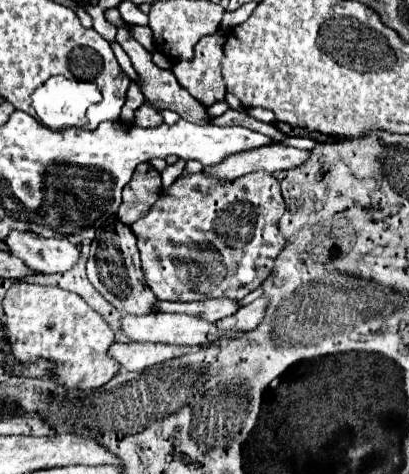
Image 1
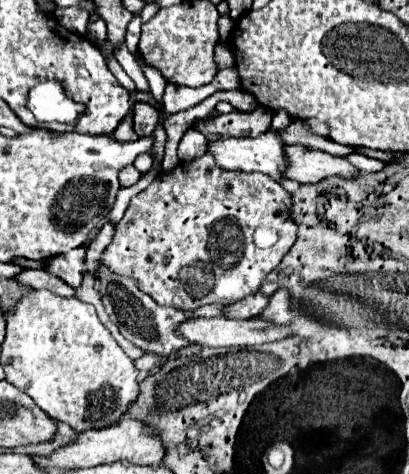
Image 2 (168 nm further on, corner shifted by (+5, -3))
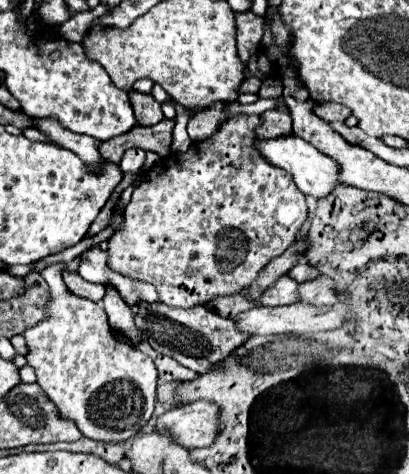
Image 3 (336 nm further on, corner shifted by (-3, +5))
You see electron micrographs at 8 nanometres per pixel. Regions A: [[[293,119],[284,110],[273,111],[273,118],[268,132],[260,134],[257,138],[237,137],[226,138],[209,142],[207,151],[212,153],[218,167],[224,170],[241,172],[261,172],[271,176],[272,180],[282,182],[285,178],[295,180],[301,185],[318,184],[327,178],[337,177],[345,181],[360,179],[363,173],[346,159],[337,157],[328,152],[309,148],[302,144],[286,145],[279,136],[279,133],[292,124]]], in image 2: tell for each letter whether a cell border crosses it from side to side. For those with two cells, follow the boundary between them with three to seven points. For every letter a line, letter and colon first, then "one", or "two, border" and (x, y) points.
A: two, border (287, 145), (284, 148), (288, 163), (288, 167), (284, 171), (286, 177)

